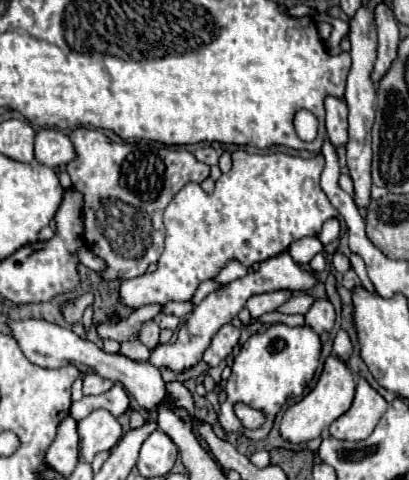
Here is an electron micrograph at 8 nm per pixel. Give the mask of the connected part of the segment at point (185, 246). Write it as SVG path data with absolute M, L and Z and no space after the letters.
M243 149L233 151L233 167L229 173L223 173L215 181L215 191L205 193L199 183L187 183L167 205L163 213L163 223L167 229L165 237L165 251L159 257L157 271L143 273L139 277L127 279L121 285L121 299L131 309L139 309L151 303L167 303L167 301L189 301L197 287L207 281L215 279L219 271L229 261L239 261L245 267L253 263L261 263L271 259L279 253L285 253L293 241L299 241L307 235L319 235L323 223L331 217L337 217L335 207L327 201L319 185L321 171L325 167L323 155L315 155L311 159L293 157L287 153L247 153Z

